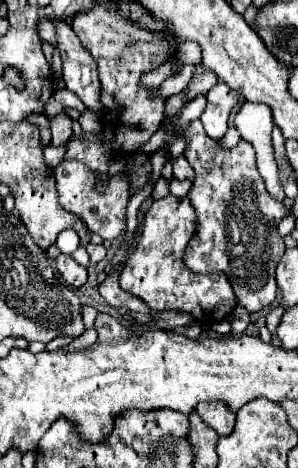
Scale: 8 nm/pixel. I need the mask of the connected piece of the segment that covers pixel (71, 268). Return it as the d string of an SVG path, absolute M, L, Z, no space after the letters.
M59 255L55 259L55 267L57 271L63 275L63 279L67 283L71 283L73 287L81 287L85 281L87 281L87 269L81 267L71 255Z

